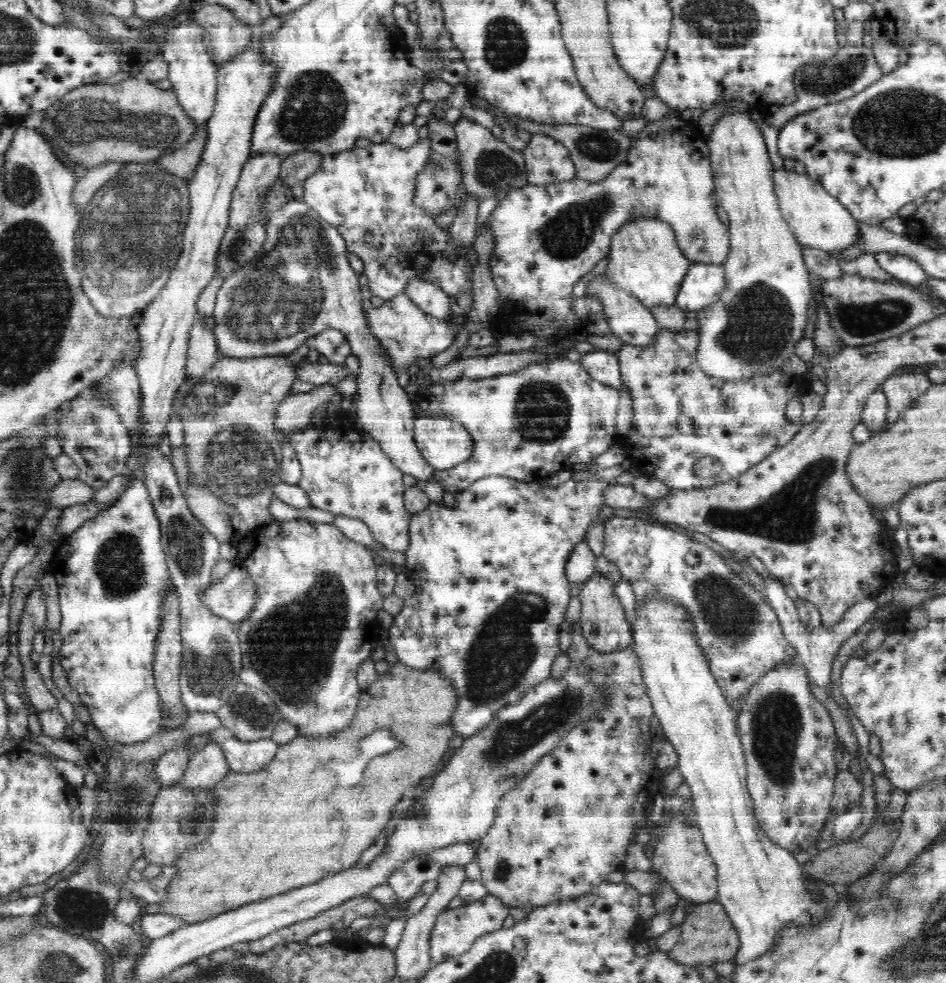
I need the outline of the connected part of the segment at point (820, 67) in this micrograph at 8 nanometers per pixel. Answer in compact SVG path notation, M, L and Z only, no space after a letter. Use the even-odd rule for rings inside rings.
M869 42L861 46L846 44L844 47L840 47L832 58L826 58L820 62L816 60L812 64L803 64L794 74L796 102L782 106L775 113L770 113L767 122L772 128L781 129L788 120L792 120L797 114L825 104L846 100L857 92L862 92L864 88L868 88L868 85L876 82L882 75L874 66Z

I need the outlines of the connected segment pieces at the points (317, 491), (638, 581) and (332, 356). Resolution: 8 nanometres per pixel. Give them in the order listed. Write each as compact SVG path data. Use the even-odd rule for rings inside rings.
M360 425L360 440L340 440L335 432L304 430L291 436L292 447L302 466L298 485L308 493L310 504L335 516L359 518L375 540L388 550L406 552L409 544L409 518L404 502L404 472L394 467L380 443Z
M610 517L604 522L604 548L602 555L618 566L621 580L630 582L635 594L635 604L640 604L648 596L668 596L679 601L691 613L691 622L695 625L695 639L707 657L708 667L712 675L719 682L723 696L732 708L740 713L740 702L748 694L753 685L770 669L777 665L784 665L786 660L797 660L798 651L788 643L776 611L754 585L742 579L730 565L728 559L718 555L686 534L678 533L665 525L638 521L627 523ZM688 554L696 554L700 562L695 566L686 563Z
M326 328L324 332L310 336L305 344L309 348L315 348L320 355L337 365L344 365L345 358L352 355L352 347L345 335L336 328Z

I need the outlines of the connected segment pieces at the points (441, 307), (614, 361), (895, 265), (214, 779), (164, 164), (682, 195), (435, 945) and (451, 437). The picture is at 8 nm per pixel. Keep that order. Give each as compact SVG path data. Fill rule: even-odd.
M419 278L410 280L404 294L423 313L433 316L437 320L447 321L453 315L450 305L451 295L447 295L441 288L430 284L426 280L420 280Z
M594 349L594 351L581 354L579 363L587 369L588 374L601 382L620 389L622 376L619 373L619 360L615 353Z
M882 252L876 255L877 264L892 275L894 279L900 279L908 285L923 284L928 278L926 271L922 269L912 258L899 253Z
M208 744L196 751L188 761L179 783L187 790L210 789L230 771L222 749Z
M206 123L195 130L192 140L189 140L181 149L164 154L156 160L157 166L161 170L168 171L168 174L176 176L176 179L185 180L189 186L188 180L191 179L194 169L200 162L204 145L207 141Z
M680 113L668 115L665 119L644 124L639 137L633 140L627 159L617 164L601 182L593 184L584 179L564 180L559 184L528 185L511 192L488 218L488 227L492 230L496 245L490 259L490 272L500 292L500 310L488 328L492 335L500 333L503 337L514 333L552 338L552 324L566 324L568 330L576 328L582 319L574 313L574 284L608 257L612 235L638 217L658 218L672 226L676 232L676 244L691 264L723 266L731 248L729 227L720 220L712 204L715 178L708 143L697 132L696 123L683 120ZM504 304L508 308L518 308L508 312L508 308L503 308ZM517 321L526 323L526 329L513 330L512 324Z
M486 895L476 903L468 903L454 909L443 910L435 922L430 937L430 960L433 965L450 960L464 952L475 944L476 939L486 933L491 933L502 928L502 923L508 916L509 907L498 897Z
M423 411L413 423L416 446L435 470L453 468L472 456L475 440L463 424Z

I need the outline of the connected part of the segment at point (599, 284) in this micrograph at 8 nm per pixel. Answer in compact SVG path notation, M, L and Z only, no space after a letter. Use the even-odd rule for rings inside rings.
M606 273L598 275L586 289L586 293L594 295L596 299L600 299L600 306L604 316L607 319L612 333L622 340L623 344L632 346L645 346L652 344L652 340L657 338L659 325L652 314L651 309L646 308L635 296L630 292L626 292L622 288L616 288L611 283L610 277Z

